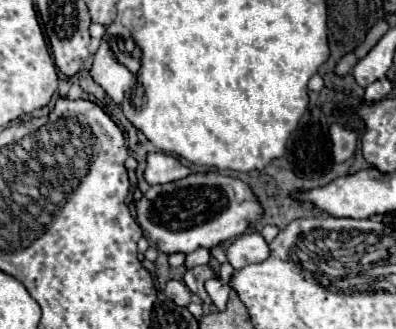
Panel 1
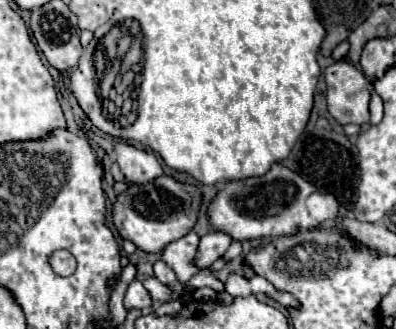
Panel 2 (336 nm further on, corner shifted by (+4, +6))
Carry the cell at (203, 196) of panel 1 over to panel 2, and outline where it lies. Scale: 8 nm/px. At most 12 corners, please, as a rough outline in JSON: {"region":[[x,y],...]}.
{"region":[[171,176],[113,204],[123,240],[161,252],[191,232],[201,194]]}

